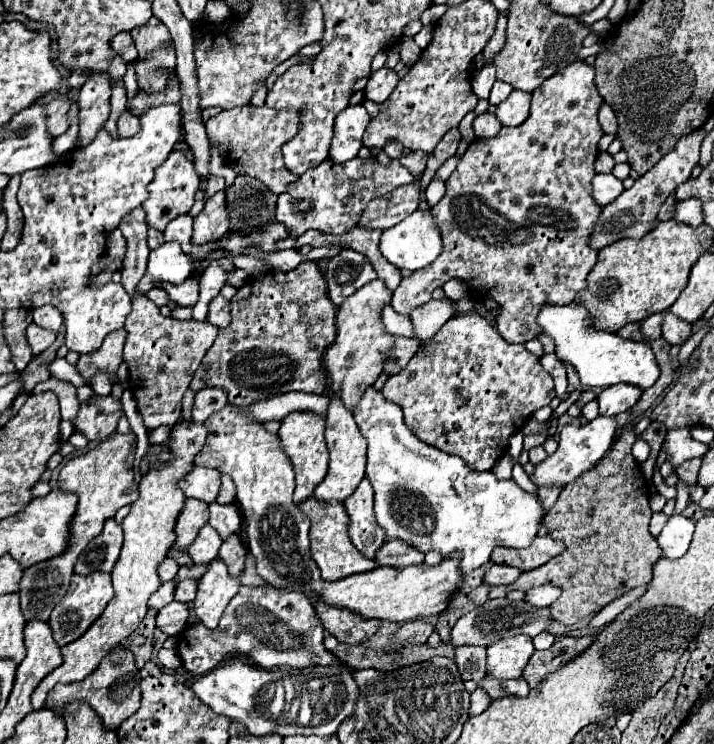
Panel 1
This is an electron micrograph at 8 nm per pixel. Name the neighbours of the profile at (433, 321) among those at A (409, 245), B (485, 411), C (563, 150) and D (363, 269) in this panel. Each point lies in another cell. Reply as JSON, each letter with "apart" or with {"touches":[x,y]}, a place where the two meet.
{"A":"apart","B":{"touches":[438,329]},"C":{"touches":[419,306]},"D":"apart"}

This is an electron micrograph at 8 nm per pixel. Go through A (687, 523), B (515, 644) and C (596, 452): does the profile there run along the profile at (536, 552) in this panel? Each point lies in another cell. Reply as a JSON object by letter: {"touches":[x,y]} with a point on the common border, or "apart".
{"A":"apart","B":"apart","C":"apart"}

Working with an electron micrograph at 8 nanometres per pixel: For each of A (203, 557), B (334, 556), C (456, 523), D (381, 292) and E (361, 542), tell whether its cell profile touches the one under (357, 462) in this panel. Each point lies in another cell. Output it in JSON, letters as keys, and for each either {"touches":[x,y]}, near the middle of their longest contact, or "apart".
{"A":"apart","B":{"touches":[325,502]},"C":{"touches":[364,438]},"D":{"touches":[340,400]},"E":{"touches":[353,490]}}

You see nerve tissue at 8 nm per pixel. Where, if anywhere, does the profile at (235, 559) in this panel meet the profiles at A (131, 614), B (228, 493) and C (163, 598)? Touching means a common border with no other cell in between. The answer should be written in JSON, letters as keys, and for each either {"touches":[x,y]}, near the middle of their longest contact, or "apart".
{"A":"apart","B":"apart","C":"apart"}

